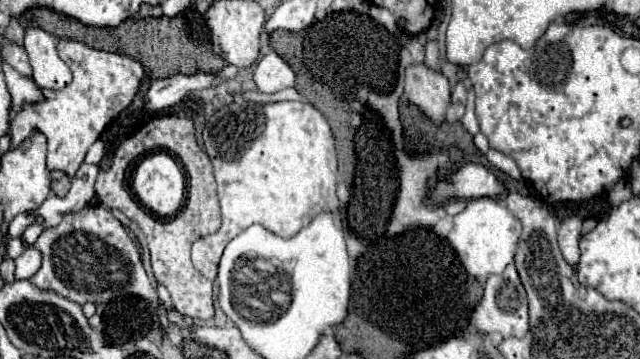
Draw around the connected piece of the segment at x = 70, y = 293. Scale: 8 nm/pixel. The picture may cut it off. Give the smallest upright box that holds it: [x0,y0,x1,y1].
[30,205,158,305]

